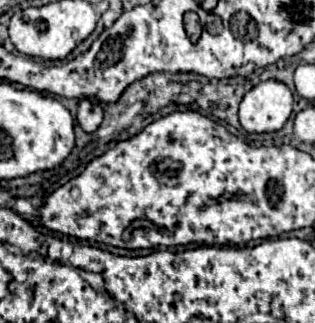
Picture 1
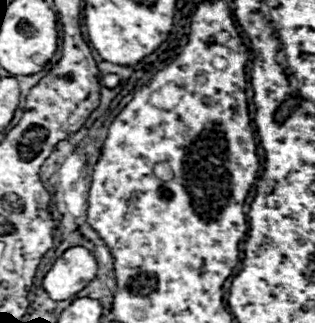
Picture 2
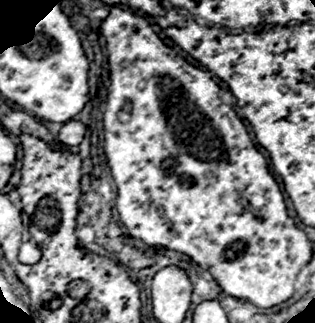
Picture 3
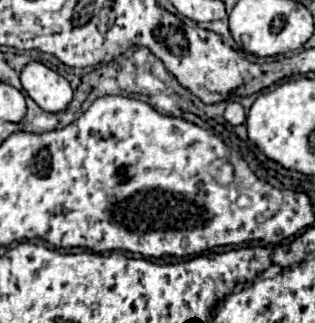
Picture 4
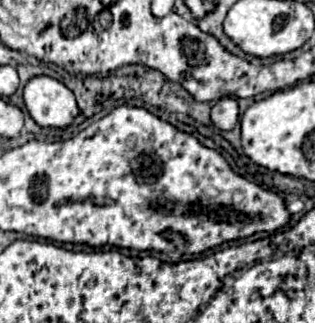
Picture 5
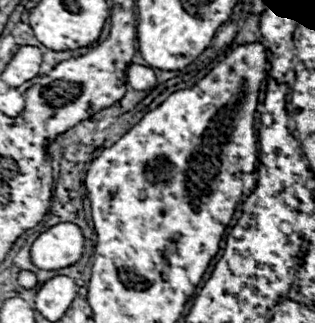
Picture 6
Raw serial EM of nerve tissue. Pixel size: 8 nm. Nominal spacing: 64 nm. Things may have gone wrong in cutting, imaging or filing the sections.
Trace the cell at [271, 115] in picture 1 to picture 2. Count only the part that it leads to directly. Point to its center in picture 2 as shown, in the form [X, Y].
[76, 267]

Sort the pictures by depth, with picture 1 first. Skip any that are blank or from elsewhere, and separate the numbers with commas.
1, 5, 6, 3, 4, 2

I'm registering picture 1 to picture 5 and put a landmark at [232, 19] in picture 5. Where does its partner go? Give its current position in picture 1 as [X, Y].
[83, 15]

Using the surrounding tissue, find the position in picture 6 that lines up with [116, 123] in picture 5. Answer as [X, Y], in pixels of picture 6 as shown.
[104, 188]

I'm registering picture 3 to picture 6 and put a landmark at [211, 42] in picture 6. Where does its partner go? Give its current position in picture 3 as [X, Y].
[89, 55]

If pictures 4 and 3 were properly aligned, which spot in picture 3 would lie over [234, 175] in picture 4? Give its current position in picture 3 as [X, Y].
[120, 94]

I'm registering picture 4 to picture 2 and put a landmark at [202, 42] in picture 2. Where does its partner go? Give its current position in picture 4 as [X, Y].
[280, 200]

